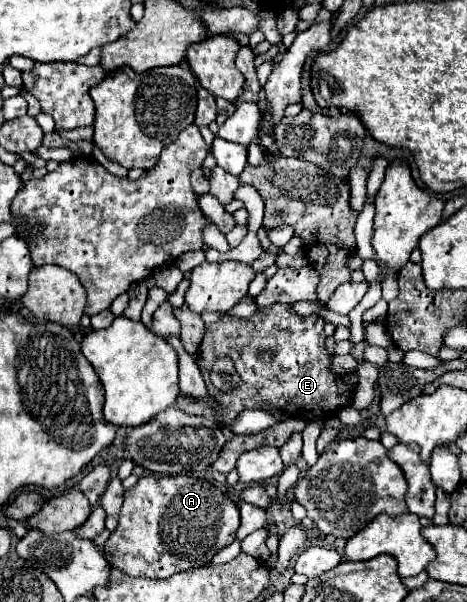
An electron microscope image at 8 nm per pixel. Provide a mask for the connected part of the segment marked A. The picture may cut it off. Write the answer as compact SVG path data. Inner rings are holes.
M177 474L177 476L143 476L133 488L125 492L119 514L119 526L105 542L105 554L113 568L125 570L131 576L169 578L177 572L199 568L211 562L213 554L235 540L239 528L239 508L217 486L203 478Z

